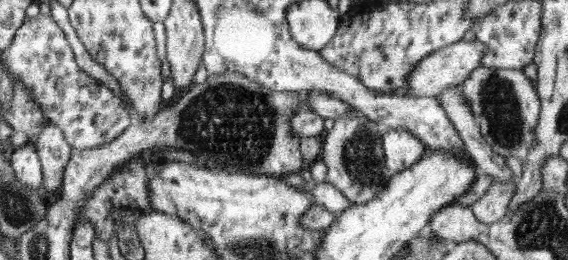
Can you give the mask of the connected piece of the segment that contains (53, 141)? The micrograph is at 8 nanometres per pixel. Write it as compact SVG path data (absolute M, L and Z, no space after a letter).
M46 119L45 127L42 128L40 135L34 141L42 167L41 192L50 202L53 202L60 195L60 189L63 186L64 167L72 158L74 149L66 141L64 132Z

